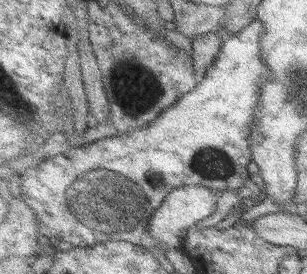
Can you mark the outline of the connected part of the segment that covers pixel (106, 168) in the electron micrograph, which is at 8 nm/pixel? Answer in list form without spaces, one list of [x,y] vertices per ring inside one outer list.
[[[257,19],[229,37],[219,58],[205,77],[201,78],[200,84],[151,125],[143,129],[123,131],[125,134],[120,132],[120,135],[102,138],[83,146],[71,147],[69,151],[63,150],[44,161],[24,163],[20,173],[23,183],[20,191],[24,200],[38,211],[43,237],[55,237],[79,247],[93,247],[99,242],[113,239],[143,246],[148,243],[149,232],[139,233],[145,229],[134,229],[133,224],[150,225],[153,215],[159,211],[173,190],[204,185],[216,192],[232,190],[245,193],[245,184],[252,178],[247,165],[251,165],[254,160],[252,135],[257,120],[255,112],[261,102],[261,86],[263,82],[273,78],[261,51],[261,38],[265,29],[265,24]]]

